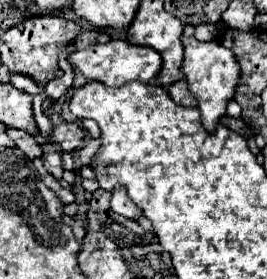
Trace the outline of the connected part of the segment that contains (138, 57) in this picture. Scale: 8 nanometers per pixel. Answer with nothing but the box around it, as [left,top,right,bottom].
[68,39,162,87]

